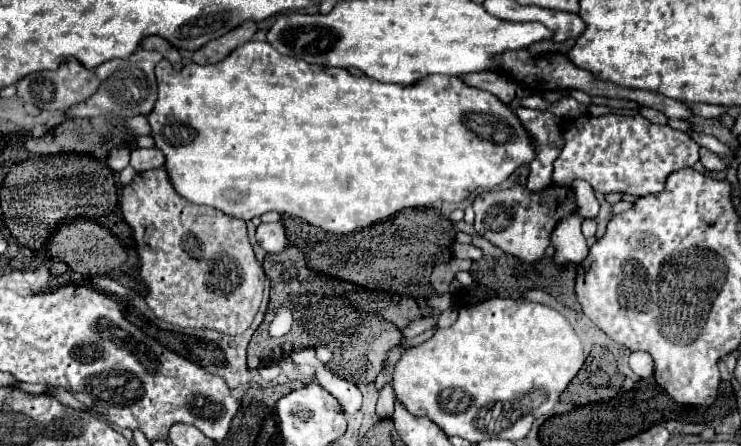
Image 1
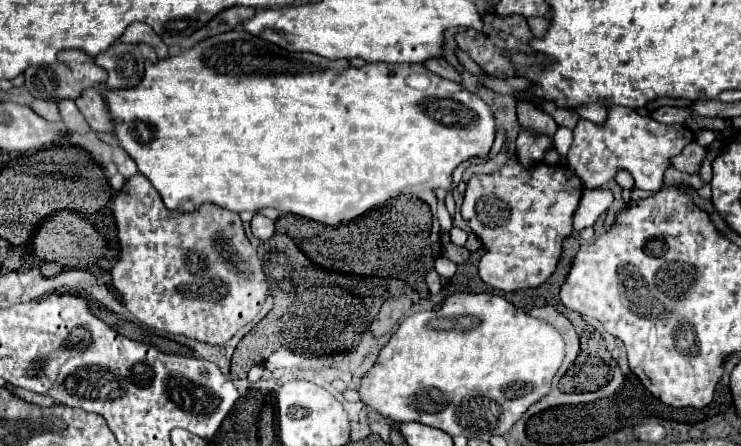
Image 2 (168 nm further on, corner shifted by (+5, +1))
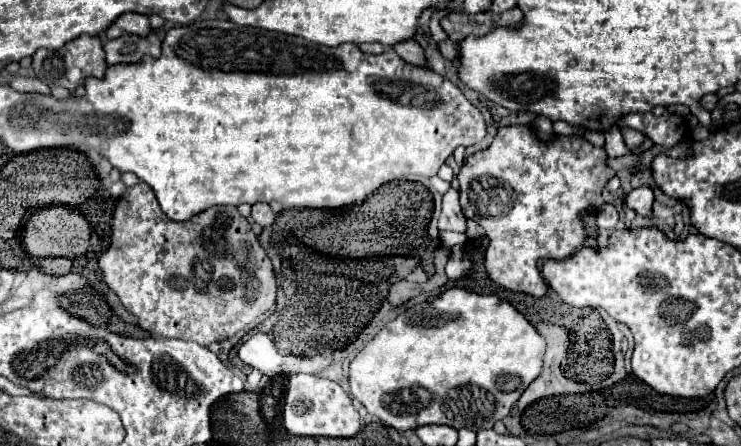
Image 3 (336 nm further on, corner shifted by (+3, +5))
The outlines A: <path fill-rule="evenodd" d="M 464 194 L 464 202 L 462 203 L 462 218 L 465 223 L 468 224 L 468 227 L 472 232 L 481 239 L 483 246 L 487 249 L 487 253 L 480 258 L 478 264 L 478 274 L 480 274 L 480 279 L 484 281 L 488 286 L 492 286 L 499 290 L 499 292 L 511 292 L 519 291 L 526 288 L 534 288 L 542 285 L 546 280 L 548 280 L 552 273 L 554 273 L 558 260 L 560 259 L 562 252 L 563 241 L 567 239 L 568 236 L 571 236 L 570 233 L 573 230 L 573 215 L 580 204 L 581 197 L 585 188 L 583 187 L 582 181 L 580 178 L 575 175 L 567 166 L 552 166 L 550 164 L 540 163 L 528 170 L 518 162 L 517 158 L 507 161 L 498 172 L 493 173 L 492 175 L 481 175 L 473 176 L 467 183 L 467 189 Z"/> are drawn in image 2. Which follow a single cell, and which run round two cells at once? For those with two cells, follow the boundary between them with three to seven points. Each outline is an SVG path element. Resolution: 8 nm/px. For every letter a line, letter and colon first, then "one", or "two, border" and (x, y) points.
A: one

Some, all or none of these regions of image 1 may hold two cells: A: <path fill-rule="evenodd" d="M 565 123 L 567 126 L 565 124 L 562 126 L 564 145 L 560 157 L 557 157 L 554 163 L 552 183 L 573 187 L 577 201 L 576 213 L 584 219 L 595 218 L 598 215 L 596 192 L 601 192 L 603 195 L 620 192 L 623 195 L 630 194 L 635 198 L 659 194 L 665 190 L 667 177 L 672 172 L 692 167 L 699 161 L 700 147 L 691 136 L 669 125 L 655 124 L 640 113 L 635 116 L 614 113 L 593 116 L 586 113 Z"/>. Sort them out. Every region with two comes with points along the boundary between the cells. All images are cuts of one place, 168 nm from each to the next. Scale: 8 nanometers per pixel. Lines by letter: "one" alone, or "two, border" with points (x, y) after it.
A: two, border (571, 186), (577, 178), (584, 179), (595, 192)

